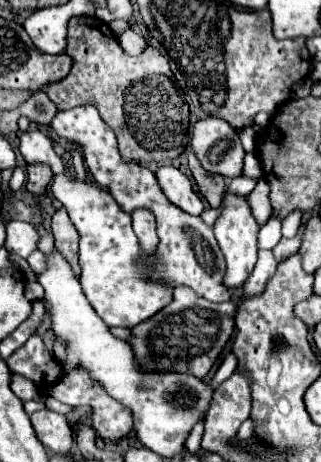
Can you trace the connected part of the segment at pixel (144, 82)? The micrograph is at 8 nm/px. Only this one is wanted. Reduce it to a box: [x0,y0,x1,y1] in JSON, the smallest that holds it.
[44,16,188,162]

